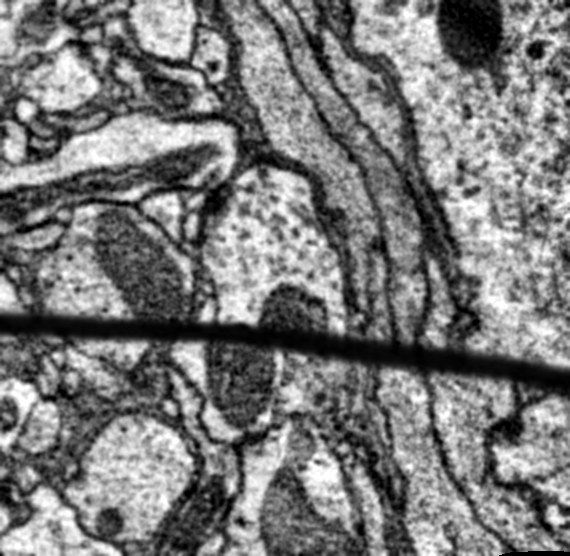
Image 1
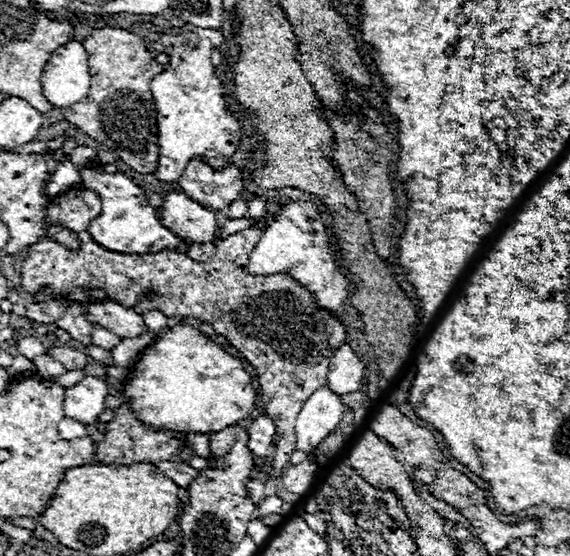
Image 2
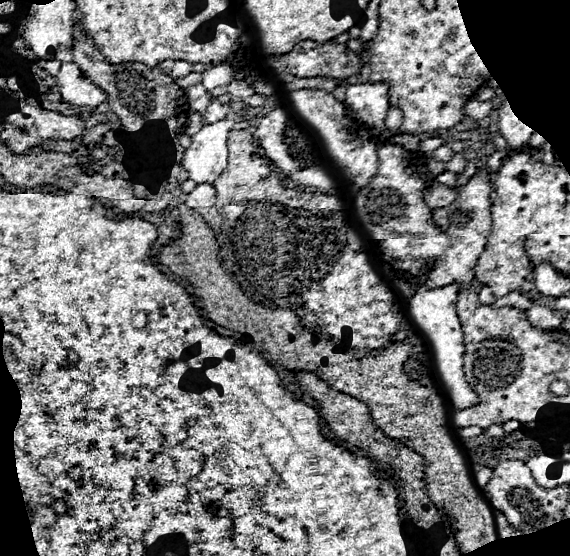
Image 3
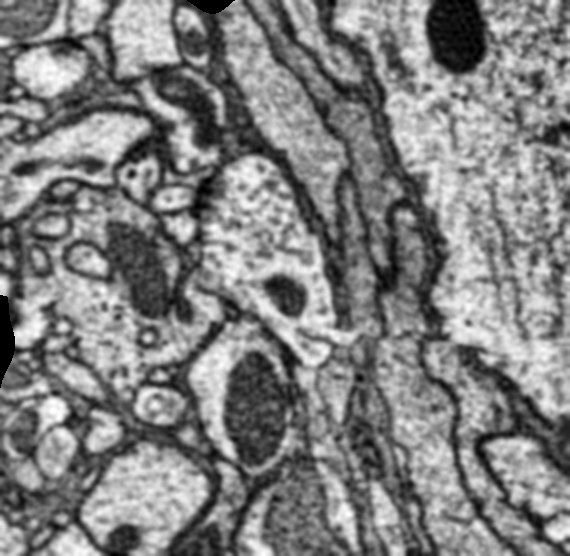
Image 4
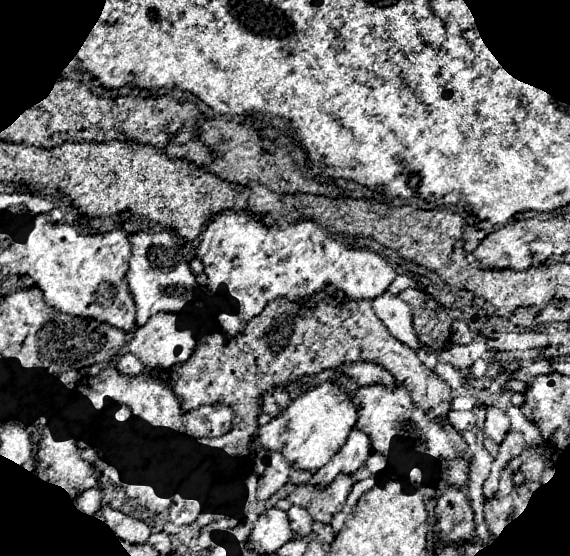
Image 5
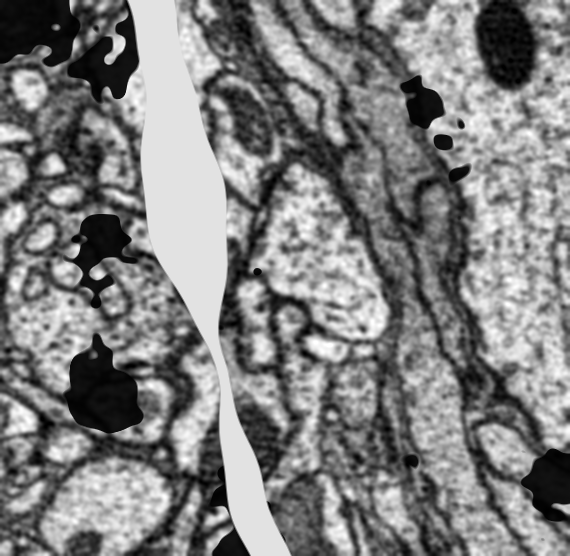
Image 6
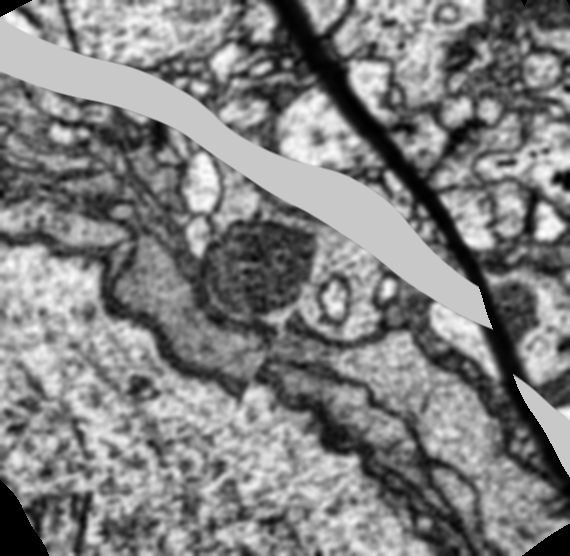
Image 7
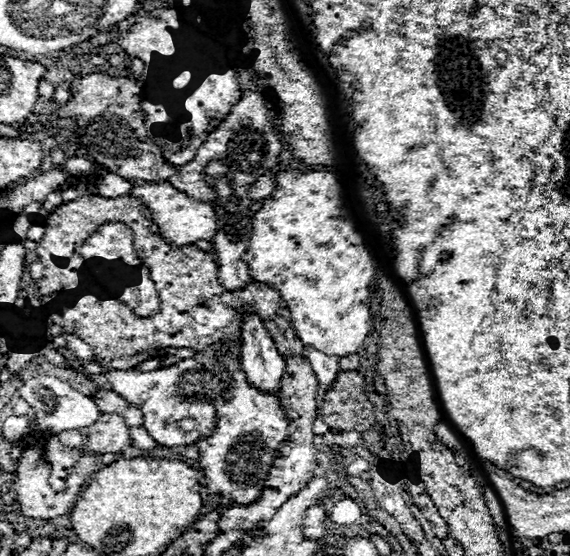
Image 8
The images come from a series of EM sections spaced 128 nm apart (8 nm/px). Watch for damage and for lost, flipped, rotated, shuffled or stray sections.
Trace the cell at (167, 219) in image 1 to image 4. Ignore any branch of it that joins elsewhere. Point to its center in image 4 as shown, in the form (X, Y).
(143, 174)

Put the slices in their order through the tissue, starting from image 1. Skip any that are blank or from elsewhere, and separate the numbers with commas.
1, 4, 6, 8, 5, 2, 7, 3

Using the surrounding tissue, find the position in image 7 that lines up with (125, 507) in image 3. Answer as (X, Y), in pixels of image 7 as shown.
(112, 549)

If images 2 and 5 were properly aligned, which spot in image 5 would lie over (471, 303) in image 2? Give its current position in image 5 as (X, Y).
(422, 120)

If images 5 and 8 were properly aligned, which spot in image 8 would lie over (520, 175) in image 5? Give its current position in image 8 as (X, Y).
(490, 413)

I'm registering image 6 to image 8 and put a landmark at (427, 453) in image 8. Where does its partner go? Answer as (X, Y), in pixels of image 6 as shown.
(437, 453)

